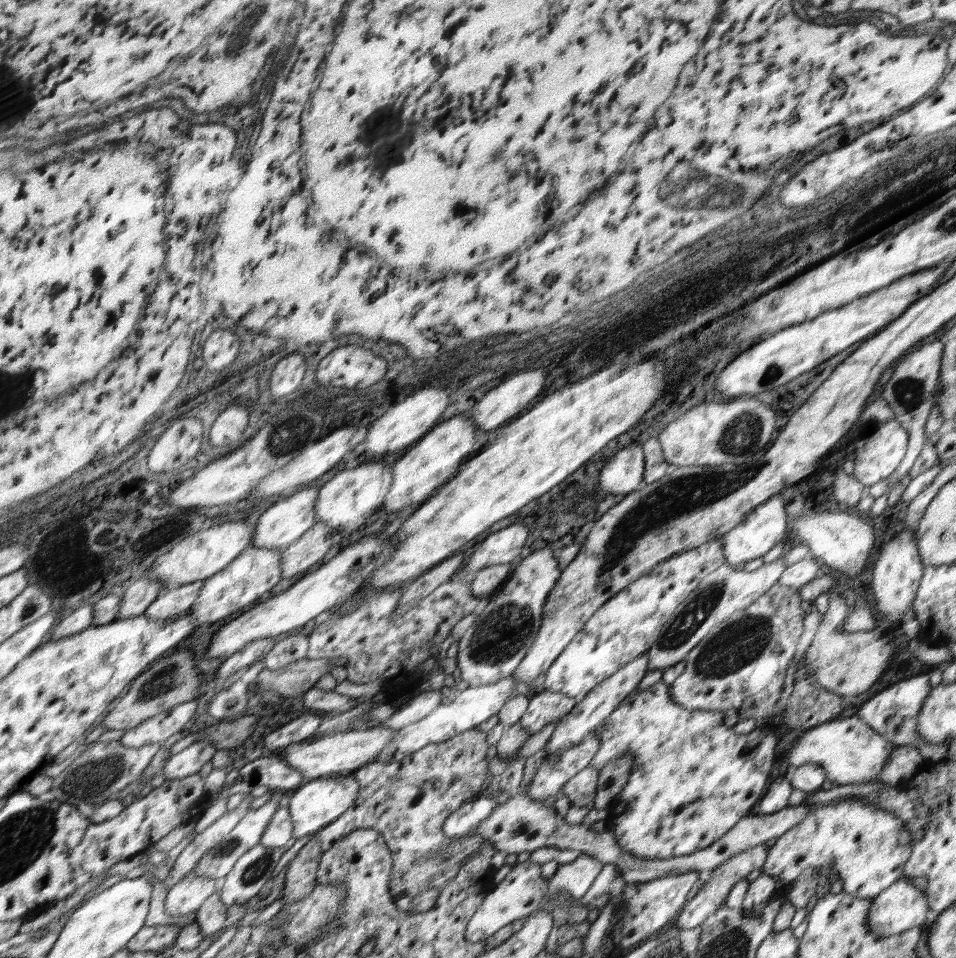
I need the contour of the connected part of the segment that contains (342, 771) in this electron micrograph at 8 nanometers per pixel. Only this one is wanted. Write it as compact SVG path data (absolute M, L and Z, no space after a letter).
M387 727L367 730L349 729L320 738L320 740L305 739L284 750L286 763L303 774L302 782L310 782L321 777L352 774L362 766L372 762L378 756L378 752L382 752L396 738L396 732L398 730L394 731Z

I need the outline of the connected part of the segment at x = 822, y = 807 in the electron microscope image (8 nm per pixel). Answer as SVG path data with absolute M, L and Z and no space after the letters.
M834 798L828 804L817 804L807 812L807 817L804 817L803 821L777 838L776 843L770 847L766 864L762 866L761 872L773 876L780 885L784 885L794 881L810 867L816 867L819 875L826 877L834 870L842 879L844 892L856 895L856 898L874 899L890 888L890 884L902 879L902 868L911 857L912 845L911 834L905 829L903 820L897 814L879 809L872 803Z

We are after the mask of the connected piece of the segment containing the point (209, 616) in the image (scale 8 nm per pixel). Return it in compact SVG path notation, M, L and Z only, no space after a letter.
M249 544L227 569L207 579L200 598L190 610L191 614L195 614L196 626L204 626L206 622L220 622L222 618L228 618L242 608L247 609L256 598L274 588L283 579L280 568L281 554L277 548L258 548Z

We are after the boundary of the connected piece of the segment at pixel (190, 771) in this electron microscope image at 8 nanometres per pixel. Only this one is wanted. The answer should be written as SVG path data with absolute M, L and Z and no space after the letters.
M208 741L195 742L187 749L170 758L166 770L163 771L167 779L184 779L198 774L218 752L216 745Z

